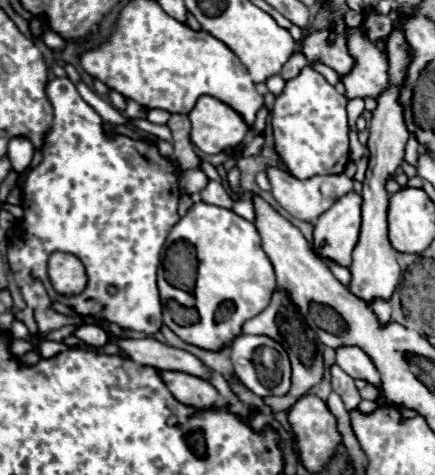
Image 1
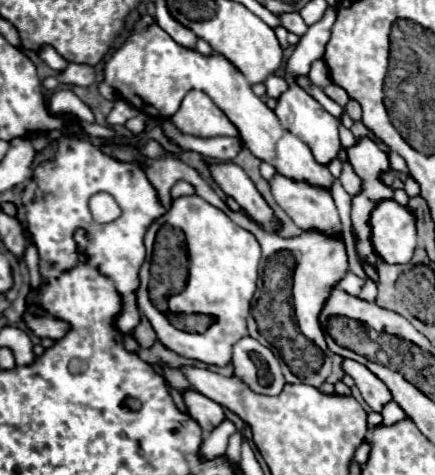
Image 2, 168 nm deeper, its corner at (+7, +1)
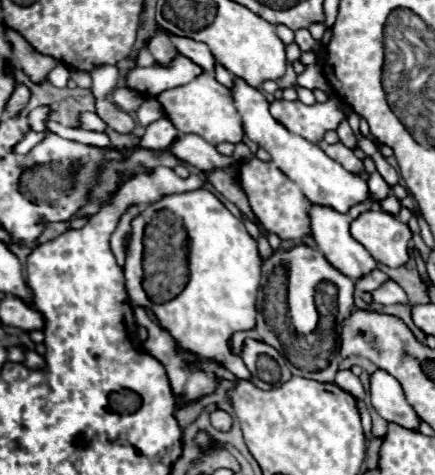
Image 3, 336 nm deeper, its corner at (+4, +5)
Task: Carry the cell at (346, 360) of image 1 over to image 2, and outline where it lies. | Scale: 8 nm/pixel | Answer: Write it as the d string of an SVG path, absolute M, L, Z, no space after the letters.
M343 359L341 367L343 367L343 371L345 371L347 375L353 377L353 381L355 381L357 389L361 391L365 403L367 403L373 411L381 413L383 405L385 405L387 401L391 401L391 393L389 393L389 389L385 387L385 383L383 383L381 379L377 379L365 365L361 365L361 363L353 361L353 359Z

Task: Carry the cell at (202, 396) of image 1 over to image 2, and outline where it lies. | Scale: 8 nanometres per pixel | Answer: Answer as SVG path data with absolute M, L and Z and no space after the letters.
M187 389L181 395L187 405L189 415L201 425L201 429L205 433L211 433L225 419L225 409L221 409L221 405L217 405L213 399L205 397L193 389Z

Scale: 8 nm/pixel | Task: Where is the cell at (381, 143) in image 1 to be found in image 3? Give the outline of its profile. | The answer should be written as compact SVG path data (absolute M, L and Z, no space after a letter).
M390 194L384 201L381 202L382 210L398 217L401 209L401 201L395 195Z

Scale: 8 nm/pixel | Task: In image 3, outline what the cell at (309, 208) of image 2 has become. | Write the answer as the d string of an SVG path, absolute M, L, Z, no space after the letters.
M312 205L310 217L312 217L312 237L314 237L320 253L324 253L326 261L334 269L340 269L340 273L344 273L350 279L366 277L370 271L376 269L376 261L372 259L372 255L350 235L350 219L346 215L334 211L330 207Z

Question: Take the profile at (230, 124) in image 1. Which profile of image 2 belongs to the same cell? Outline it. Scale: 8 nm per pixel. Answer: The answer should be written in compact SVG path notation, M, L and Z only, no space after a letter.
M189 91L171 121L181 133L193 137L239 137L237 127L203 91Z

